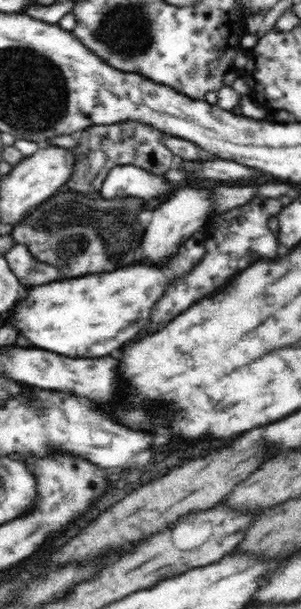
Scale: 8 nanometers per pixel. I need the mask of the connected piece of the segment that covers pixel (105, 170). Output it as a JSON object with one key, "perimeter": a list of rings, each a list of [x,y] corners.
{"perimeter":[[[126,120],[108,125],[91,125],[78,134],[78,143],[71,149],[71,176],[65,183],[74,191],[99,193],[101,182],[114,166],[136,166],[159,176],[174,167],[174,154],[164,144],[164,132],[144,121]]]}

